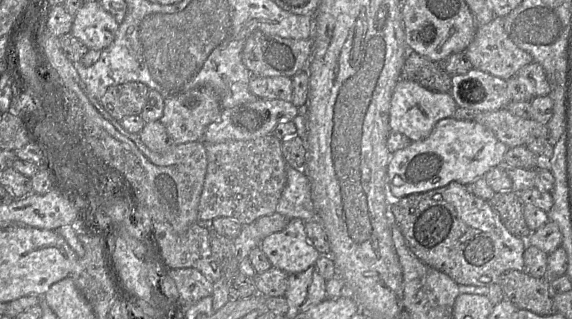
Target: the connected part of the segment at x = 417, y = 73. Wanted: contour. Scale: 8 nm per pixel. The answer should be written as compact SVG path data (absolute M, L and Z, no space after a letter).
M415 51L407 53L401 78L417 82L424 88L435 92L449 93L451 89L451 75L443 70L439 63Z

